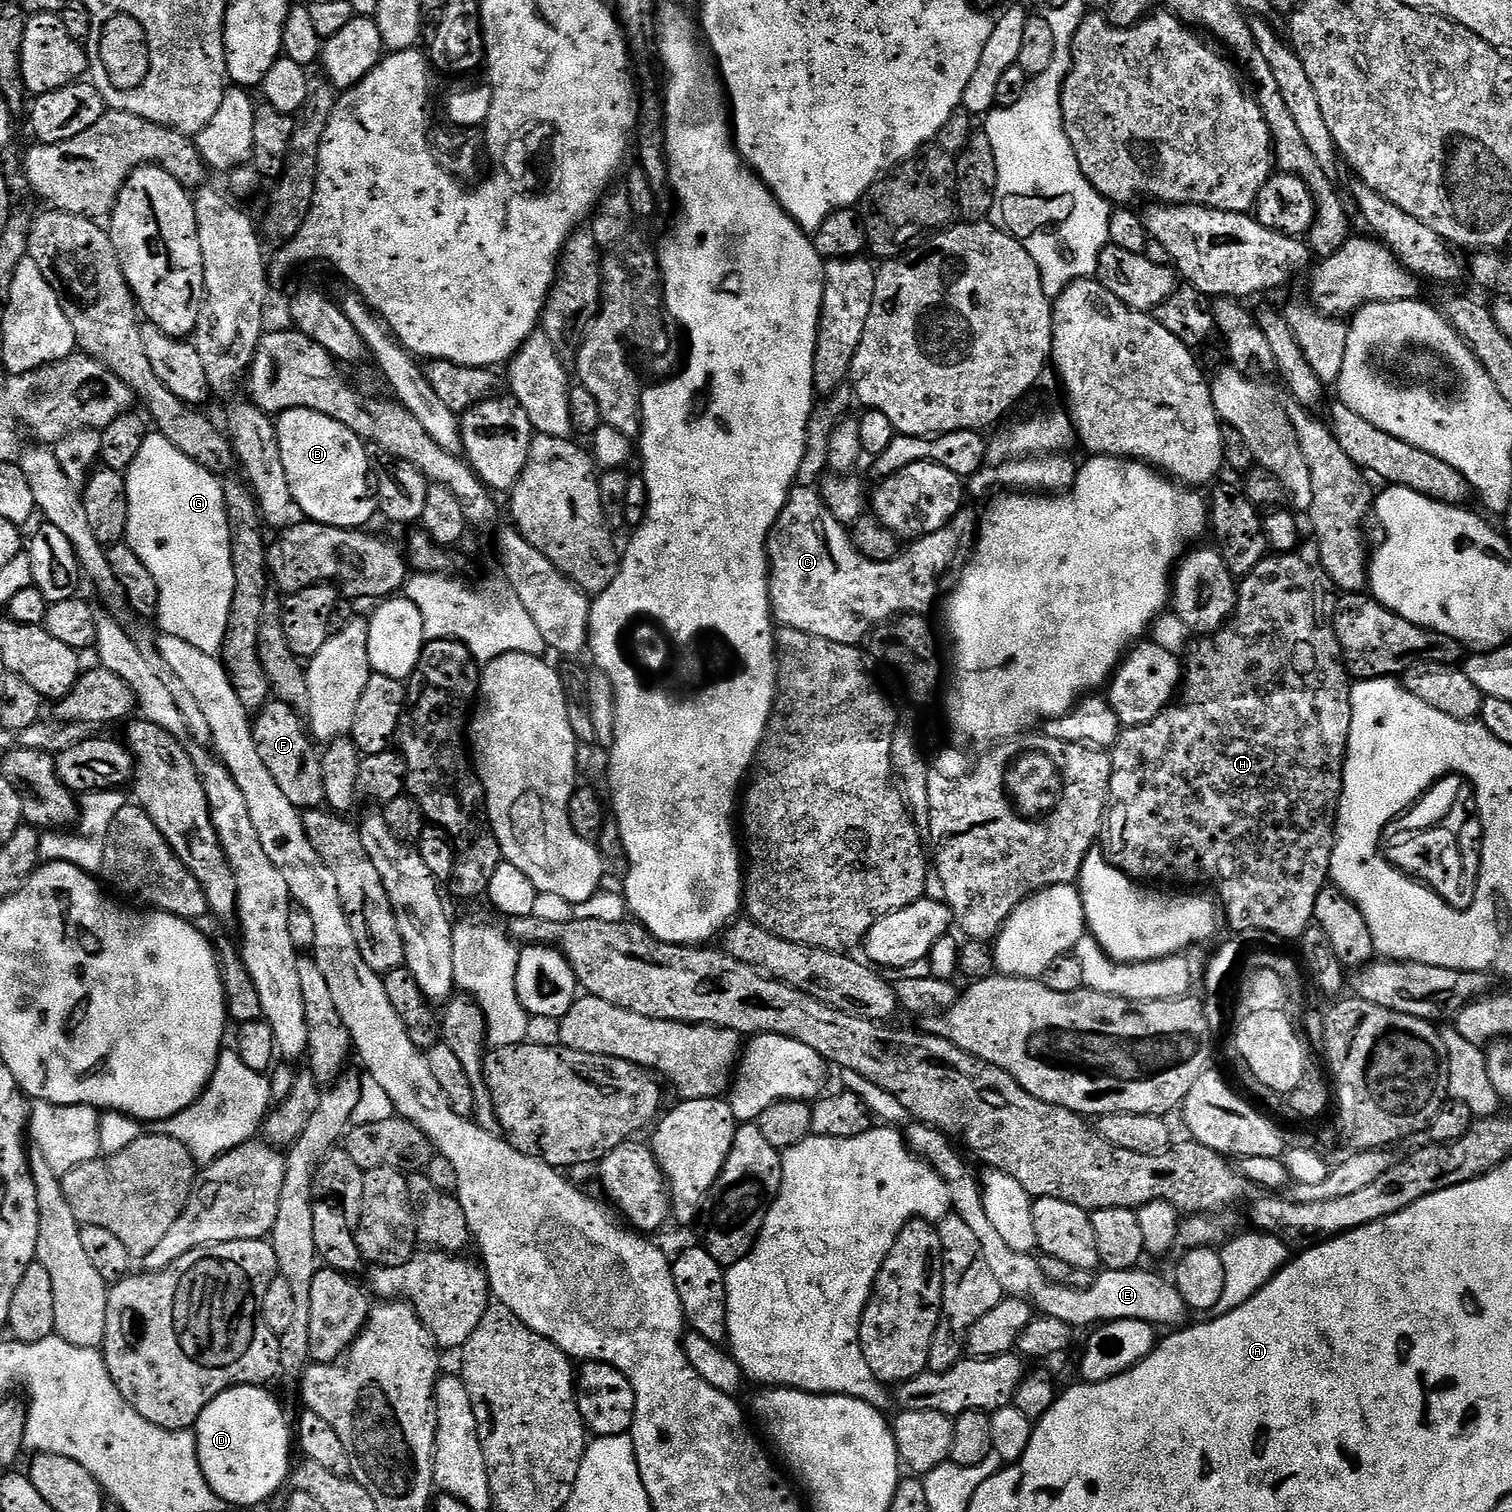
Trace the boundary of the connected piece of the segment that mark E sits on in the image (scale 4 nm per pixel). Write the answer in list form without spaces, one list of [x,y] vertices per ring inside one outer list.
[[[912,1122],[907,1125],[906,1139],[909,1148],[946,1182],[952,1199],[952,1212],[962,1218],[962,1222],[966,1222],[966,1226],[970,1226],[970,1231],[978,1237],[978,1242],[982,1242],[982,1254],[986,1254],[986,1262],[998,1286],[1002,1286],[1005,1297],[1026,1300],[1039,1315],[1058,1318],[1058,1322],[1066,1322],[1073,1330],[1091,1329],[1119,1320],[1137,1320],[1153,1326],[1180,1326],[1187,1321],[1184,1319],[1190,1316],[1190,1310],[1175,1283],[1171,1279],[1163,1280],[1156,1272],[1143,1272],[1140,1266],[1130,1270],[1101,1271],[1089,1288],[1068,1288],[1065,1284],[1051,1283],[1033,1253],[1010,1250],[1010,1246],[994,1231],[980,1197],[981,1181],[972,1178],[959,1154],[952,1149],[953,1141],[945,1133],[931,1124]]]

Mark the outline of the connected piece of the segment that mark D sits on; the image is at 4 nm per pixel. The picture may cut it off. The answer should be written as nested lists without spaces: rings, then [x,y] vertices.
[[[240,1384],[237,1388],[227,1388],[198,1418],[195,1426],[196,1449],[198,1450],[198,1462],[202,1466],[202,1474],[222,1498],[225,1505],[237,1504],[240,1508],[252,1508],[263,1500],[268,1500],[284,1483],[289,1483],[292,1464],[292,1448],[294,1452],[294,1432],[290,1427],[290,1420],[284,1417],[280,1404],[268,1393],[269,1389],[254,1384]]]

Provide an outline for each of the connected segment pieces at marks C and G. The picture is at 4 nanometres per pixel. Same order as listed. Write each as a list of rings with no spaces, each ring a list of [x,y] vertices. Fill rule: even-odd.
[[[799,486],[793,487],[788,495],[788,504],[778,514],[768,536],[768,597],[772,600],[772,615],[777,625],[802,630],[830,642],[859,645],[869,633],[897,616],[928,614],[940,592],[940,579],[951,570],[960,551],[967,544],[969,547],[970,538],[978,531],[977,513],[962,510],[942,530],[911,541],[893,560],[874,562],[854,547],[849,529],[834,518],[832,508],[824,505],[823,498],[816,488]]]
[[[149,431],[138,458],[126,473],[126,490],[130,502],[130,522],[126,542],[142,558],[146,570],[154,574],[158,582],[160,604],[156,616],[160,620],[160,632],[165,636],[182,638],[198,650],[220,654],[224,651],[224,639],[230,618],[230,606],[234,598],[234,566],[230,558],[230,526],[226,522],[224,485],[217,473],[207,472],[198,462],[186,458],[178,449],[161,436]]]

